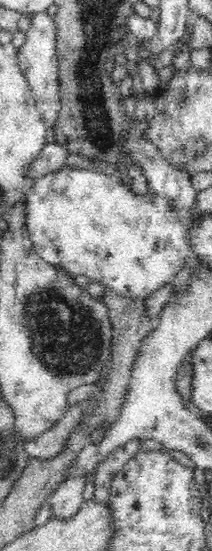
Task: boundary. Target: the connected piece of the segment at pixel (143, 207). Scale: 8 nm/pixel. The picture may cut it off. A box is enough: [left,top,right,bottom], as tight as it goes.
[24,166,192,297]

